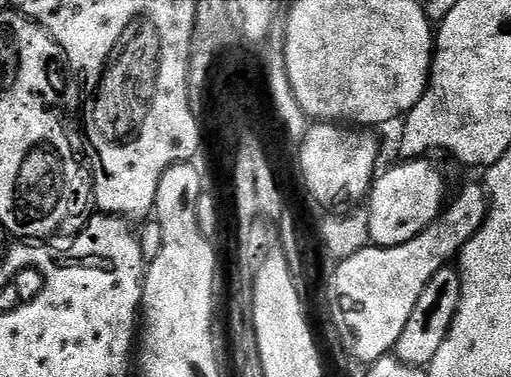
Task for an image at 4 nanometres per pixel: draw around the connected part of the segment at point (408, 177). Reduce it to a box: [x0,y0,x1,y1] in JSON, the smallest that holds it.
[364,157,447,245]

